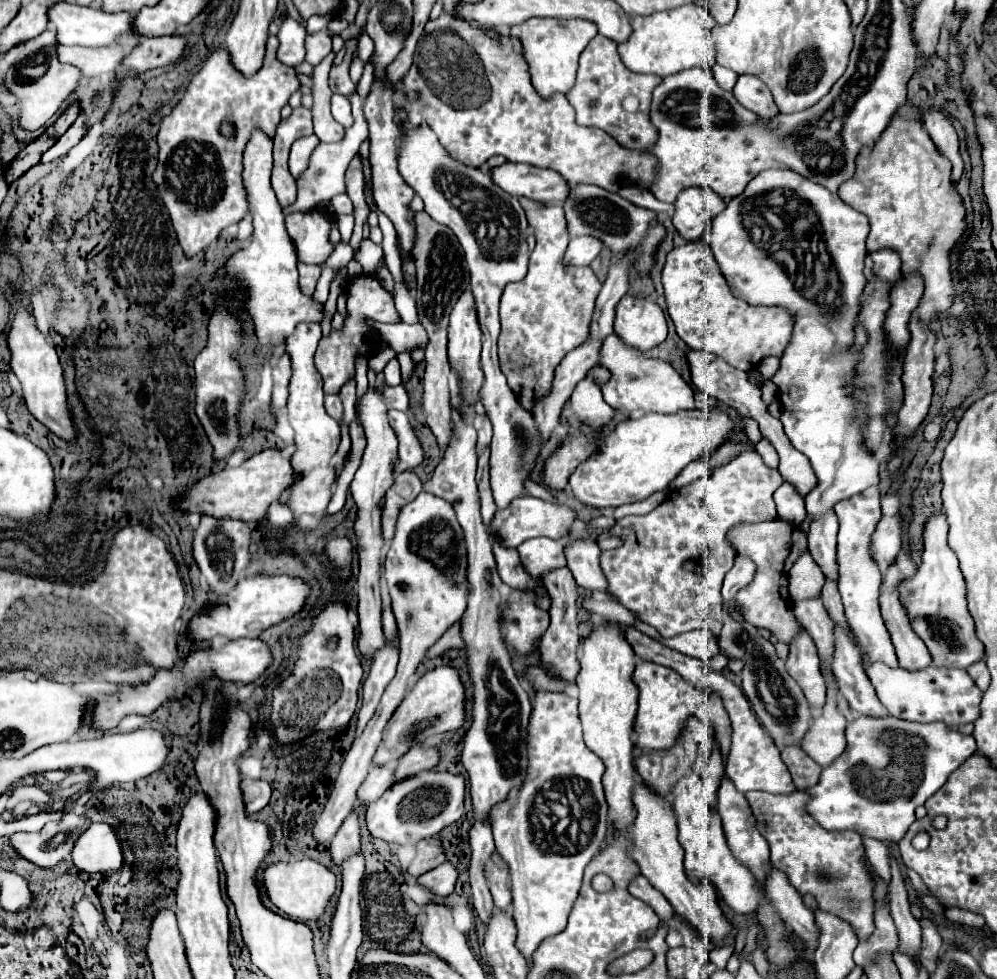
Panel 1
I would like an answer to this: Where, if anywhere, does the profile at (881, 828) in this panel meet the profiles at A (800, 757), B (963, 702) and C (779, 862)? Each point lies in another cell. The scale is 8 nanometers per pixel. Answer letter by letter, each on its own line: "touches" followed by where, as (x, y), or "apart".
A: touches (818, 780)
B: touches (923, 722)
C: touches (822, 825)

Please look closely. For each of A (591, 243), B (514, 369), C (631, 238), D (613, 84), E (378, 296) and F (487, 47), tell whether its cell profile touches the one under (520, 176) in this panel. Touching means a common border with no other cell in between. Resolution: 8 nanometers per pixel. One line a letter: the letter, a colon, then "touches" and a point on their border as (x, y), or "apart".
A: apart
B: touches (539, 202)
C: touches (568, 194)
D: apart
E: apart
F: touches (542, 167)

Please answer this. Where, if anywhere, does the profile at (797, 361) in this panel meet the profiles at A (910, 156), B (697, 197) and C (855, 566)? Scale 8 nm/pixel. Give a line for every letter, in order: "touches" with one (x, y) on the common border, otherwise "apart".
A: touches (864, 215)
B: touches (712, 218)
C: touches (853, 495)

